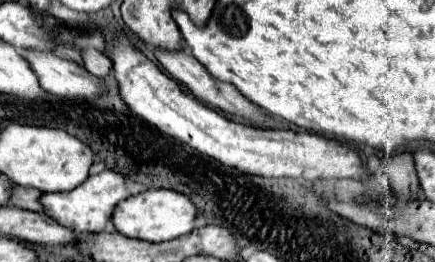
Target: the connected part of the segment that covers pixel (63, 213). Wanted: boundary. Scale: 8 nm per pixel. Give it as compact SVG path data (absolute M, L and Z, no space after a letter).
M102 171L98 175L88 177L84 183L74 187L72 191L64 193L42 193L42 213L62 227L68 227L76 233L98 233L104 231L104 227L110 223L110 213L114 211L116 203L130 197L130 191L126 189L126 177L114 173L114 171Z

